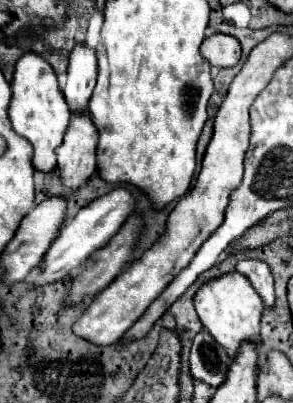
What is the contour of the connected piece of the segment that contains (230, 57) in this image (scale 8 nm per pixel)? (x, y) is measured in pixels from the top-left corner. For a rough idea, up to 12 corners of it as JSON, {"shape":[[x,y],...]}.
{"shape":[[217,32],[203,40],[201,54],[211,66],[237,64],[241,44]]}

